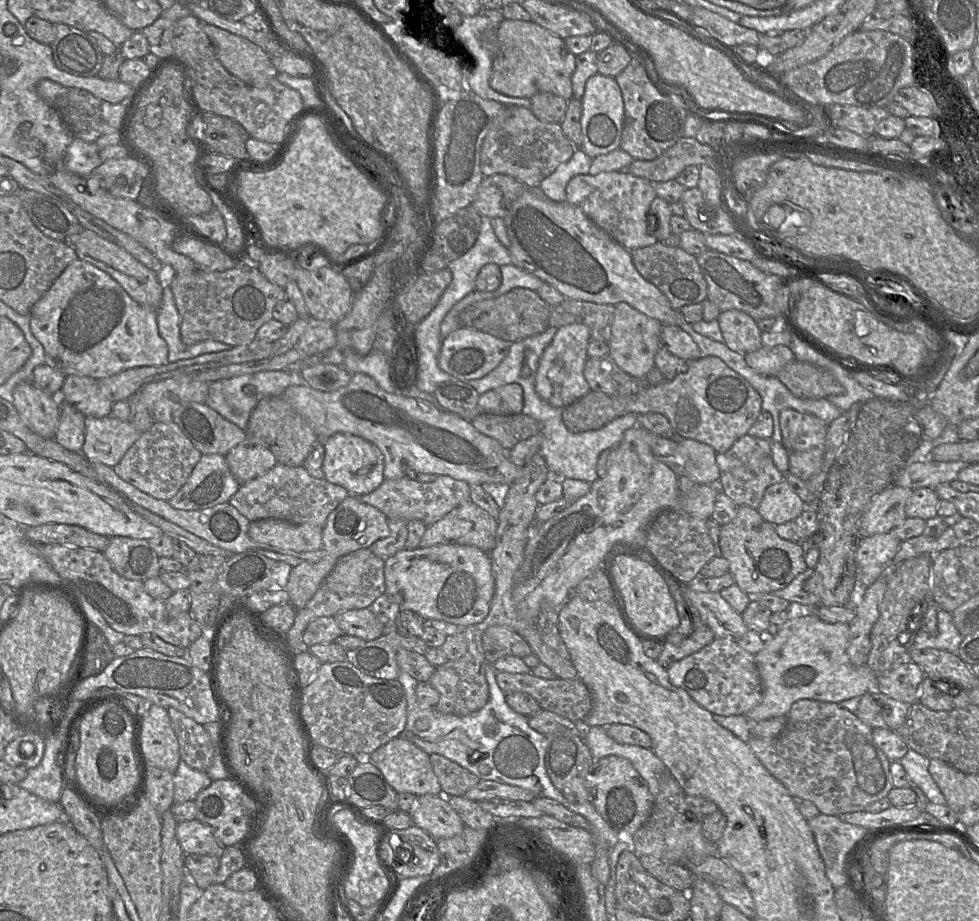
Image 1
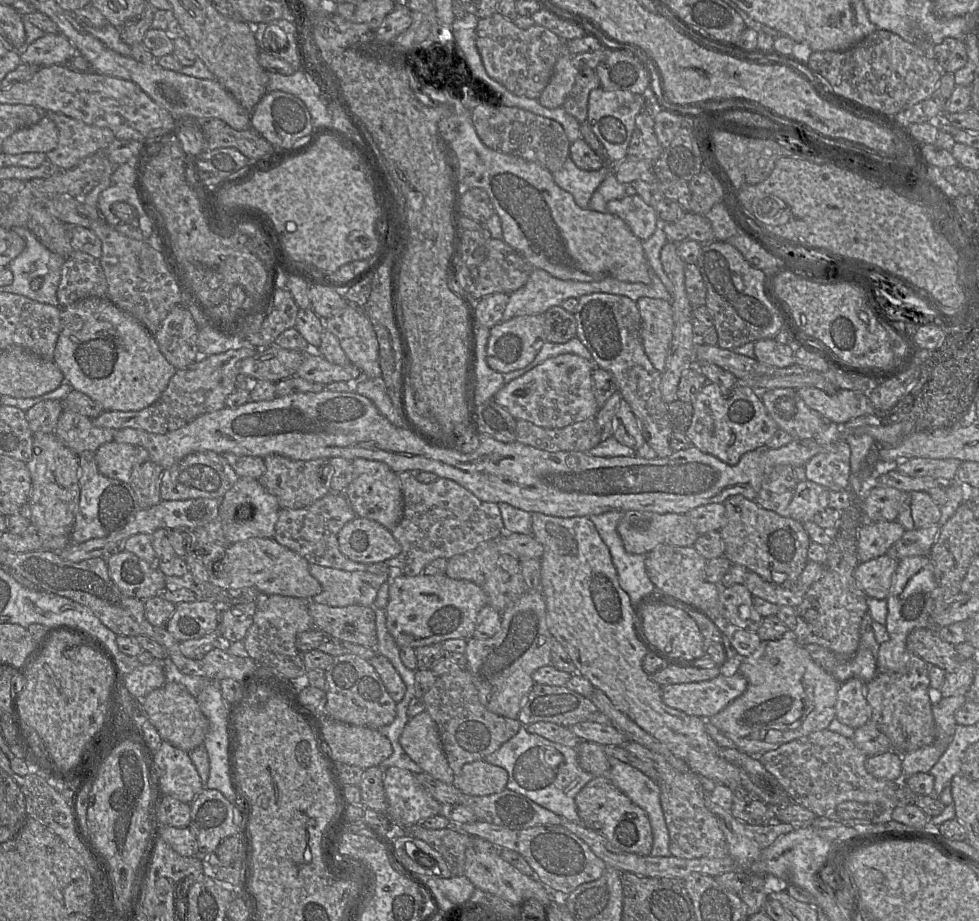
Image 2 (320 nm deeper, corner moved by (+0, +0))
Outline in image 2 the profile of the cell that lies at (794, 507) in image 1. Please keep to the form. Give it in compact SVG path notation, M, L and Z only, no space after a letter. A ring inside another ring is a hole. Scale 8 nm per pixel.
M808 479L798 481L786 516L801 523L811 521L815 514L829 507L829 491L831 490Z

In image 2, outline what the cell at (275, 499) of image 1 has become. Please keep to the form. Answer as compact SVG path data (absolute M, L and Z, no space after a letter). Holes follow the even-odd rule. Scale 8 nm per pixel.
M330 492L304 508L280 508L274 539L304 557L309 563L349 572L365 571L366 564L351 561L341 553L338 546L339 531L355 517L357 516L346 497L341 493Z

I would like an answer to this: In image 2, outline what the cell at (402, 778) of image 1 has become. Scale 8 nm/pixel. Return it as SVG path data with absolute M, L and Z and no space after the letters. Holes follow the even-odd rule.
M387 768L383 787L387 798L386 817L404 829L441 814L441 803L420 786L409 770Z

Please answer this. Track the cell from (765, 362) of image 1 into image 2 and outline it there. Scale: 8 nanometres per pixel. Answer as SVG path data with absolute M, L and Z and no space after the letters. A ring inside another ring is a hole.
M802 387L796 389L796 392L809 408L838 425L861 416L876 415L867 396L868 392L839 389L835 394L829 395L814 387Z

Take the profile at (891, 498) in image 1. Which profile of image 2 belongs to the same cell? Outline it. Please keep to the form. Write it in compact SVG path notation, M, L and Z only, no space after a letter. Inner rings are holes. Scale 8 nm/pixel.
M897 520L863 523L857 536L859 562L866 562L885 555L904 532L904 527Z

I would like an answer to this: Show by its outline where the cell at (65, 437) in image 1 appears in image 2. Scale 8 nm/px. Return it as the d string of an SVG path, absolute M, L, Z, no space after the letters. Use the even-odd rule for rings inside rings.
M85 451L78 455L80 475L80 499L74 524L70 533L72 543L83 543L94 538L104 538L122 529L133 520L141 509L129 483L101 474L95 461L95 452Z

